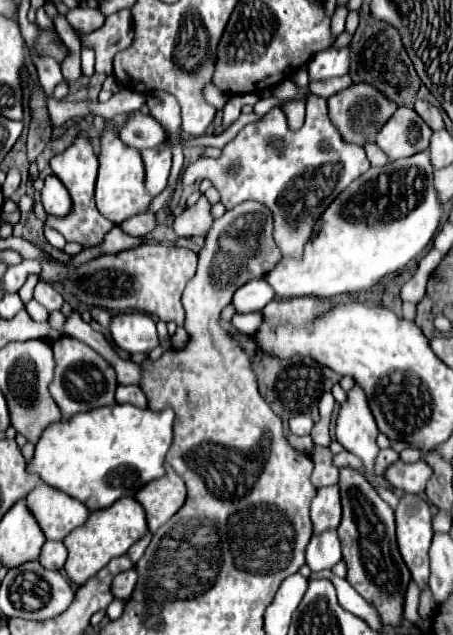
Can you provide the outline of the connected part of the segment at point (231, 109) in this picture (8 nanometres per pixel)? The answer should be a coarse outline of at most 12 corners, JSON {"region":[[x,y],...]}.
{"region":[[235,94],[223,108],[223,126],[239,118],[243,104],[255,104],[257,96]]}

